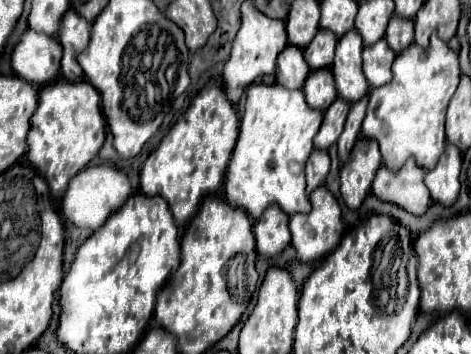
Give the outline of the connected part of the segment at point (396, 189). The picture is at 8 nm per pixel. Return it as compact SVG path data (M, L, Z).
M406 160L406 164L394 172L380 166L372 184L372 192L386 202L394 202L404 210L420 216L432 202L428 188L422 182L424 168L418 168L416 160Z

